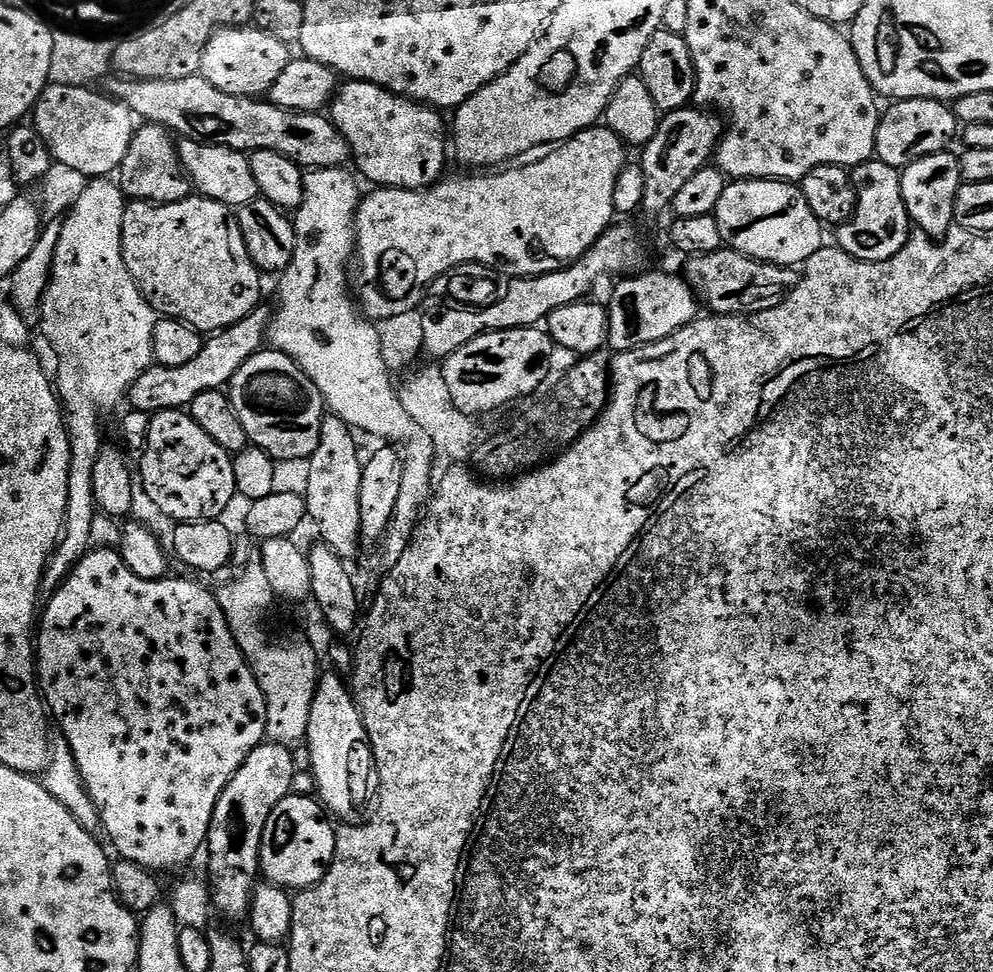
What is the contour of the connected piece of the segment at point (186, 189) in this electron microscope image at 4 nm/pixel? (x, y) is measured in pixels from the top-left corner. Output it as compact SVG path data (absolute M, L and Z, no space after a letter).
M144 122L137 127L130 142L130 150L126 150L126 158L122 158L118 169L118 183L129 201L173 204L193 195L194 187L180 161L177 145L173 133L160 124Z

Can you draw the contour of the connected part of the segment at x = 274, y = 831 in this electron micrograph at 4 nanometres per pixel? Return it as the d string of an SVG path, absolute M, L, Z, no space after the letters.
M297 794L282 798L270 814L262 834L260 870L263 879L285 890L313 888L322 882L336 853L337 829L332 828L331 823L319 799L312 797L311 800Z

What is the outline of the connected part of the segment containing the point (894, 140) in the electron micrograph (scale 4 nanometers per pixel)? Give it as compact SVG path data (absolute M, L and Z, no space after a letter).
M898 100L880 117L876 135L875 159L886 166L902 170L918 158L938 154L949 147L952 139L958 136L956 113L947 103L938 100Z

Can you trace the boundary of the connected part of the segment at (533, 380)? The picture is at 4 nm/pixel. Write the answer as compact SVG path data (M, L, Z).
M543 327L507 328L501 332L487 332L474 342L466 342L462 350L454 350L442 362L447 389L452 404L462 414L479 418L495 408L504 408L523 396L532 396L548 376L554 345Z

